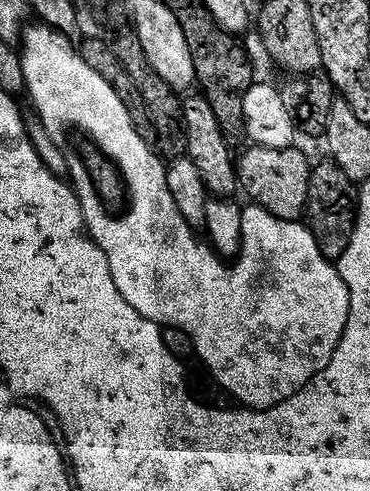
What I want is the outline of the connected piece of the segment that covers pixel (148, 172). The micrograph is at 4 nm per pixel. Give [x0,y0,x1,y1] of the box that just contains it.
[20,23,350,410]

